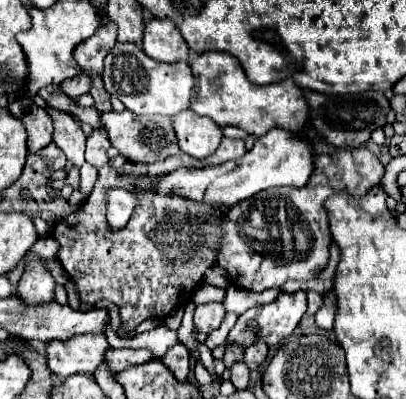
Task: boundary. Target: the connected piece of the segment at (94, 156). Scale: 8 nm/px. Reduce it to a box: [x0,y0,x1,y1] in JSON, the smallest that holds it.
[52,128,246,334]

